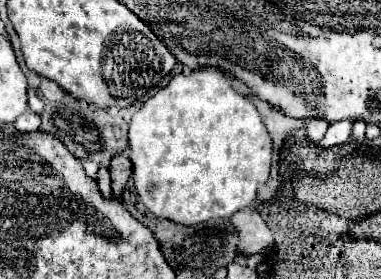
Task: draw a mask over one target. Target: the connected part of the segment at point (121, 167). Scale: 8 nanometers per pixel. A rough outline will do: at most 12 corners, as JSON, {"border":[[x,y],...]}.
{"border":[[129,157],[111,159],[113,195],[121,197],[133,165]]}

